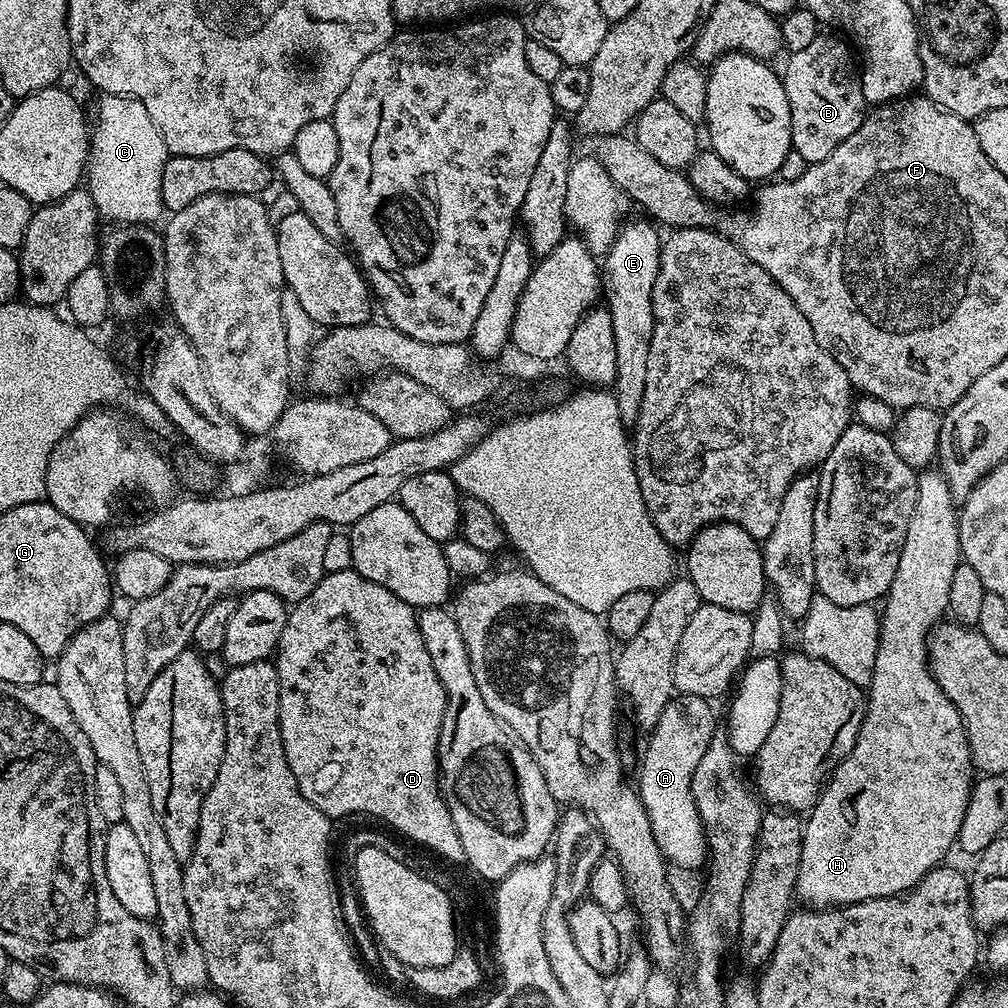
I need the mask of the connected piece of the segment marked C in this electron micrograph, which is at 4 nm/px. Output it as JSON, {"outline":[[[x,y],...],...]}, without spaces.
{"outline":[[[107,94],[99,97],[100,105],[96,108],[96,125],[90,128],[90,151],[86,165],[86,187],[94,198],[97,213],[104,216],[108,222],[117,225],[143,224],[151,225],[152,220],[165,211],[162,202],[162,170],[169,158],[168,147],[160,131],[154,126],[146,106],[132,96],[110,96]]]}

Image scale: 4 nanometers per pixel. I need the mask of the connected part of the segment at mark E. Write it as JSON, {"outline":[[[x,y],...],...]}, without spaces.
{"outline":[[[644,220],[621,223],[614,242],[602,260],[602,288],[606,293],[606,300],[608,296],[606,307],[610,322],[614,322],[614,351],[617,352],[618,370],[614,395],[618,402],[618,414],[625,426],[636,424],[642,408],[646,365],[649,364],[650,340],[655,320],[651,296],[655,278],[660,273],[662,236],[656,233],[658,228],[655,223]]]}

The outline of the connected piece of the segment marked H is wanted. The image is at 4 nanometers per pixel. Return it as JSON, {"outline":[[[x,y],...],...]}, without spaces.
{"outline":[[[924,470],[918,476],[918,498],[916,509],[910,518],[910,526],[906,530],[906,538],[902,546],[902,554],[898,558],[898,570],[894,570],[894,582],[890,582],[888,595],[883,597],[882,611],[880,612],[880,641],[878,642],[878,654],[875,658],[875,668],[872,671],[872,681],[866,689],[866,707],[864,721],[860,727],[858,738],[854,742],[854,750],[841,762],[832,773],[829,781],[824,786],[816,804],[807,813],[803,821],[804,837],[800,847],[800,870],[796,879],[796,896],[804,899],[805,905],[817,908],[835,908],[846,904],[857,904],[863,900],[873,900],[883,896],[899,896],[912,891],[927,872],[941,863],[940,860],[957,843],[960,835],[960,827],[964,821],[964,815],[968,809],[968,800],[972,796],[974,783],[974,765],[972,763],[972,751],[968,745],[968,735],[964,729],[962,718],[946,698],[942,686],[938,684],[931,666],[928,665],[928,642],[933,628],[941,623],[942,617],[948,612],[948,599],[950,598],[950,582],[954,579],[954,570],[962,563],[960,555],[960,521],[958,519],[958,504],[952,499],[952,491],[946,482],[944,473],[939,470]]]}

